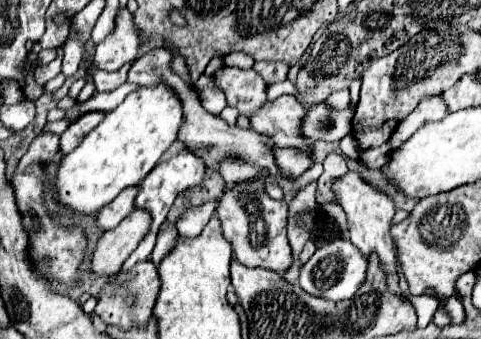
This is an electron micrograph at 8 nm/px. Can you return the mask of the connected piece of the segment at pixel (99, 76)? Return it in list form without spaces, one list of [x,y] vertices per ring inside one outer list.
[[[89,60],[89,68],[87,68],[87,70],[89,70],[91,76],[93,76],[93,82],[95,82],[97,92],[111,92],[111,90],[119,88],[119,86],[125,82],[129,64],[123,66],[123,68],[119,68],[119,70],[113,72],[113,74],[107,74],[107,72],[103,72],[103,70],[95,70],[93,64],[91,64],[91,60]]]

